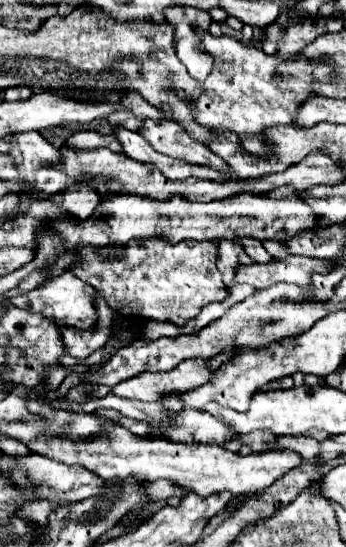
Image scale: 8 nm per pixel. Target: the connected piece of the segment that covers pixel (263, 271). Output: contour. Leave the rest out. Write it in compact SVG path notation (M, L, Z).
M288 256L286 260L274 260L270 264L240 266L236 272L236 282L246 282L256 290L264 290L272 284L300 284L308 286L312 274L316 272L316 260L308 256Z

